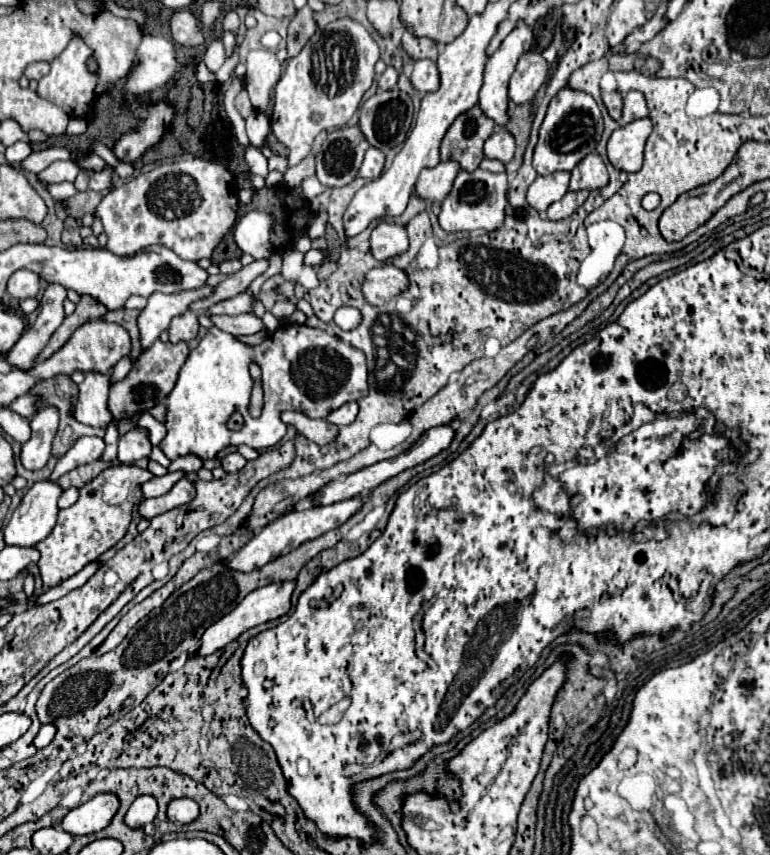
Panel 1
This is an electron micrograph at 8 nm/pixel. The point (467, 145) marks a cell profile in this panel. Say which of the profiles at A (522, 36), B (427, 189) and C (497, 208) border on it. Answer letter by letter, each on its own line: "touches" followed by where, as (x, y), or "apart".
A: touches (487, 116)
B: touches (451, 160)
C: touches (468, 171)

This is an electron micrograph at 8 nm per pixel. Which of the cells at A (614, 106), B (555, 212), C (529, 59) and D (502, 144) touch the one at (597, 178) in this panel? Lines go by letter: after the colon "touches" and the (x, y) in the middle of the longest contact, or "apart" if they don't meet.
A: apart
B: touches (580, 190)
C: apart
D: apart

